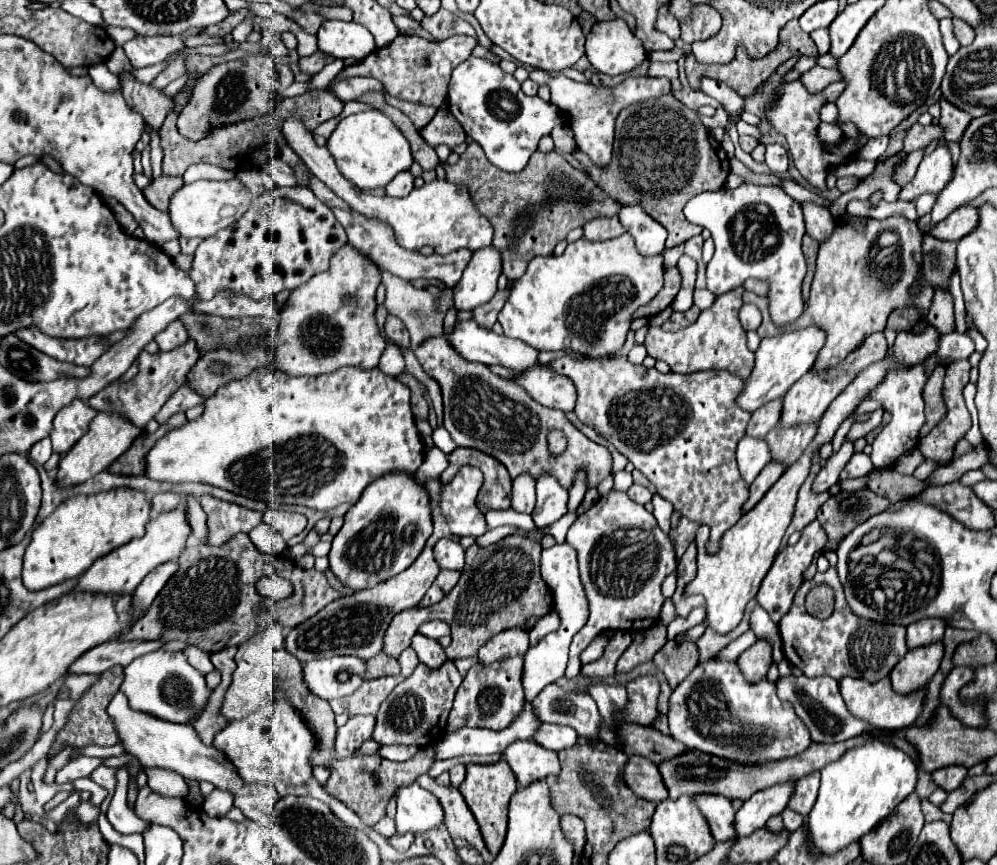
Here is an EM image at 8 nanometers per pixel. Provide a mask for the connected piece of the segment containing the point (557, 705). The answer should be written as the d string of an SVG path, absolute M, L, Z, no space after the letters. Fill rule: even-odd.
M548 684L532 704L542 722L568 724L578 732L578 736L600 740L602 716L590 694L572 694L562 690L558 684Z

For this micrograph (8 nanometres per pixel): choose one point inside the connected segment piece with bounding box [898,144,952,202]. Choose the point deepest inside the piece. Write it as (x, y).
(935, 170)

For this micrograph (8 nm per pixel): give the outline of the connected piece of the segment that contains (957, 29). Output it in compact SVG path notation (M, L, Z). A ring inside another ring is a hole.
M954 18L954 36L960 42L960 46L968 46L974 40L974 30L964 20Z

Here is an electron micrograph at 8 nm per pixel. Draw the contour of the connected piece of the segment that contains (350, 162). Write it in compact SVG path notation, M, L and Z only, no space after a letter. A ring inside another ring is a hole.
M376 108L340 120L336 130L328 138L326 148L334 156L342 176L348 178L360 190L384 188L398 172L408 170L414 162L410 144L404 134L388 116L384 116Z

